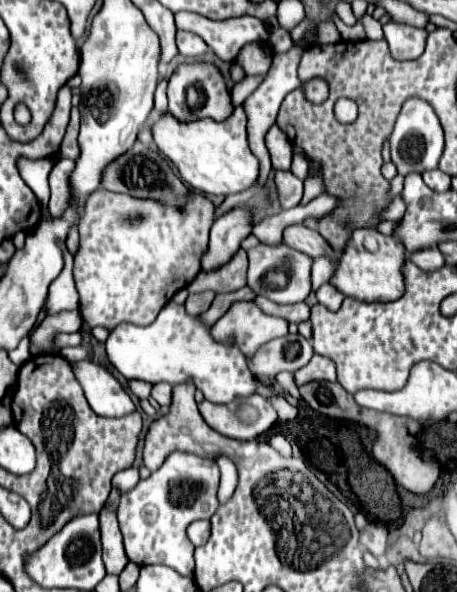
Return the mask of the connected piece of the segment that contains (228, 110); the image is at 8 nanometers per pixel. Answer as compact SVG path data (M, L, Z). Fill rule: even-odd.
M193 63L193 65L181 65L181 67L177 67L177 71L173 73L173 77L169 79L167 95L169 95L169 113L177 121L181 121L181 123L203 119L203 117L211 117L215 121L223 121L223 119L227 119L233 113L231 95L229 95L227 87L225 87L225 81L223 81L221 73L217 71L217 67L213 67L209 63ZM189 87L199 89L199 93L205 97L201 109L197 109L197 111L189 109L189 105L187 105L187 89Z

